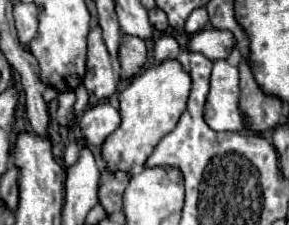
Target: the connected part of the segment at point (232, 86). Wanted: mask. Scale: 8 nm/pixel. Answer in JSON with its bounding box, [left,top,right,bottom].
[205,60,243,130]

